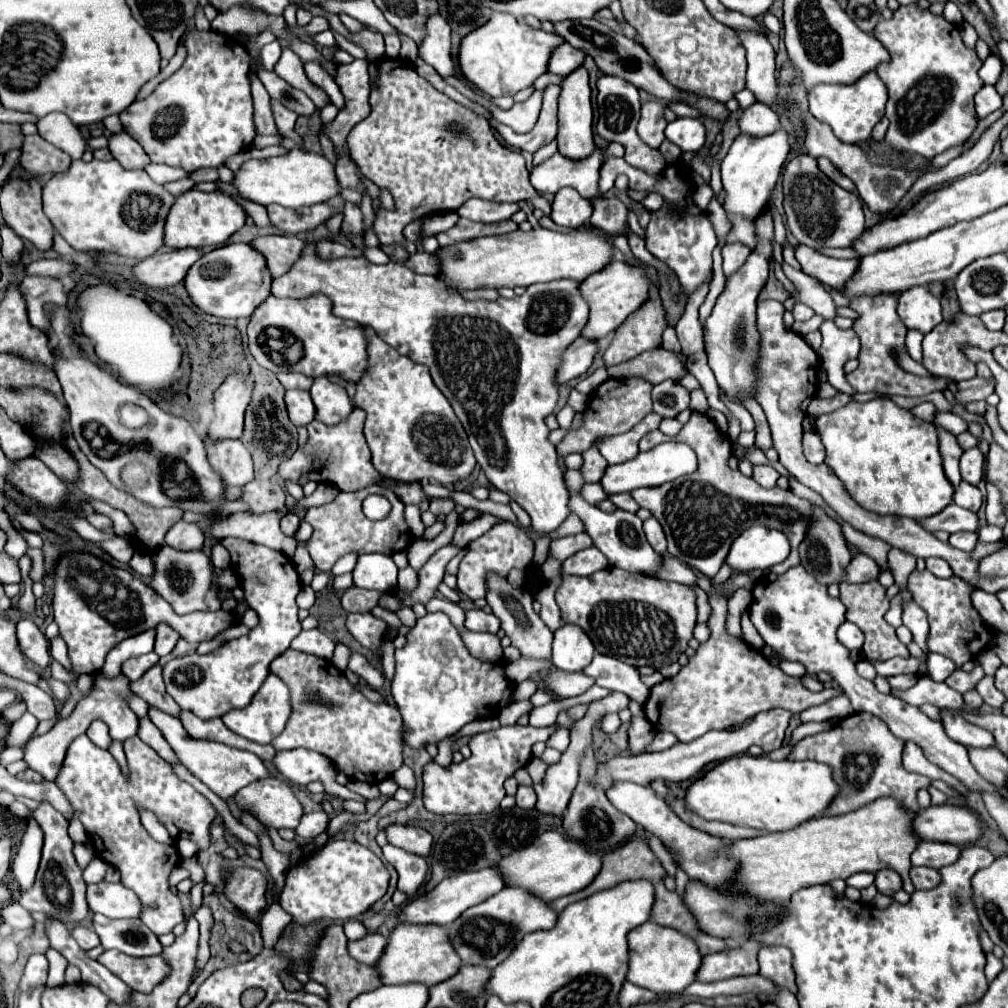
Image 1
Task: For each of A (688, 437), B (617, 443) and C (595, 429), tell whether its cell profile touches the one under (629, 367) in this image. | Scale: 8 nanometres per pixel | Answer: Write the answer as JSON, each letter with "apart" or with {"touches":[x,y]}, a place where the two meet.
{"A":"apart","B":"apart","C":{"touches":[634,375]}}

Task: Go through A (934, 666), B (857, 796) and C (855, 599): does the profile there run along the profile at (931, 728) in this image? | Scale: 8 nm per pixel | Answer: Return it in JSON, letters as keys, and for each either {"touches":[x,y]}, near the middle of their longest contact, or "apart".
{"A":"apart","B":{"touches":[884,721]},"C":{"touches":[844,607]}}

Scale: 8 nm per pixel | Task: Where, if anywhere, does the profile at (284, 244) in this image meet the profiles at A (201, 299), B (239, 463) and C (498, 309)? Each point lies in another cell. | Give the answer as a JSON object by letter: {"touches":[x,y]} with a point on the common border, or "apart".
{"A":{"touches":[264,257]},"B":"apart","C":{"touches":[292,264]}}

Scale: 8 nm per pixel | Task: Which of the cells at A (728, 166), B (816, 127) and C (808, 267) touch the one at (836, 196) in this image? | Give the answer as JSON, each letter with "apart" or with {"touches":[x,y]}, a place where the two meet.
{"A":{"touches":[785,164]},"B":{"touches":[859,197]},"C":{"touches":[808,246]}}

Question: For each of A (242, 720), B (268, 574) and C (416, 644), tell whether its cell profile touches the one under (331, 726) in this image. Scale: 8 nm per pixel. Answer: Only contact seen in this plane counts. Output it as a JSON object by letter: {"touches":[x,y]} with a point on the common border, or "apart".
{"A":{"touches":[284,726]},"B":{"touches":[198,716]},"C":{"touches":[401,724]}}

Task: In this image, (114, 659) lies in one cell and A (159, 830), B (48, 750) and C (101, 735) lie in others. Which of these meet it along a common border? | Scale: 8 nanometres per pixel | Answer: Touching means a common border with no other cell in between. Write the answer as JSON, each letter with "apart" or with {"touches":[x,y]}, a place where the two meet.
{"A":"apart","B":{"touches":[107,677]},"C":"apart"}

